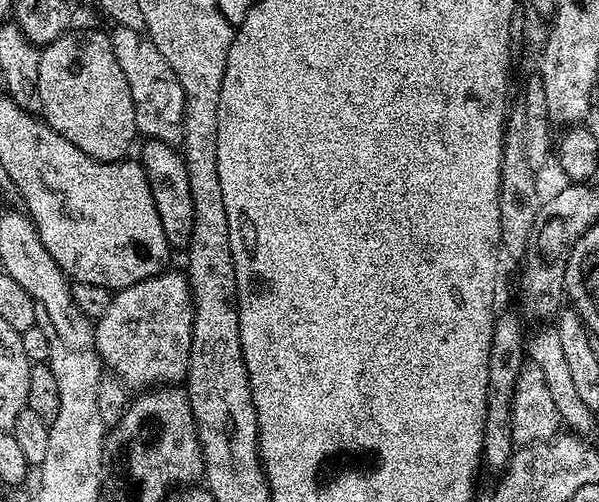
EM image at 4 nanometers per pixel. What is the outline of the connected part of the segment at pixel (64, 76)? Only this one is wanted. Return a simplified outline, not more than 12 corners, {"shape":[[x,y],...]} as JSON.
{"shape":[[100,30],[40,50],[39,113],[99,162],[138,138],[130,84]]}

